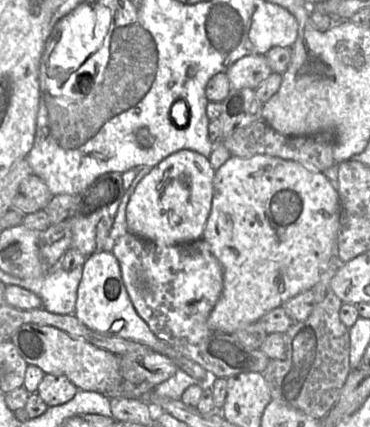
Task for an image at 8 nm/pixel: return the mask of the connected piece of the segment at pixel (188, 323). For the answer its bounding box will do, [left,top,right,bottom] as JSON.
[112,232,223,346]

